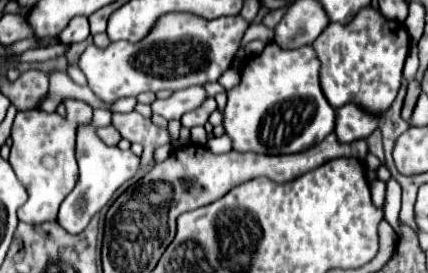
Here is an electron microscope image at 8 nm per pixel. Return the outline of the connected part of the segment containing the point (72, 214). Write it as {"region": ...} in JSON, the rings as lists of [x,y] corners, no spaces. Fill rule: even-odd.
{"region":[[[95,109],[93,125],[79,129],[79,135],[77,135],[79,183],[71,191],[71,195],[67,195],[67,199],[61,203],[61,209],[57,215],[57,223],[69,233],[81,233],[87,227],[89,219],[105,207],[105,203],[113,197],[113,193],[139,171],[141,159],[137,155],[133,155],[131,151],[121,151],[119,147],[109,147],[95,135],[93,127],[109,125],[109,123],[111,123],[111,113],[105,109]]]}

